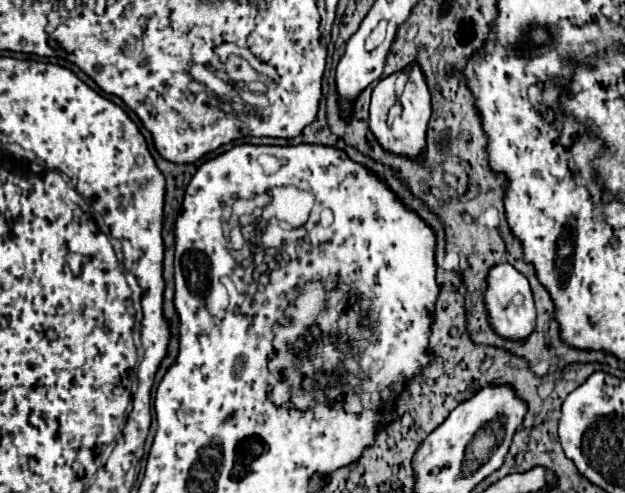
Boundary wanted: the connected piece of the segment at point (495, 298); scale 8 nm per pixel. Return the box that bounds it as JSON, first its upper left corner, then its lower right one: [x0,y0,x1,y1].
[484,264,536,340]

